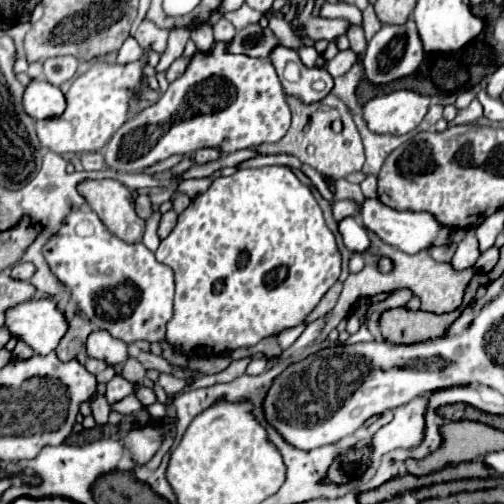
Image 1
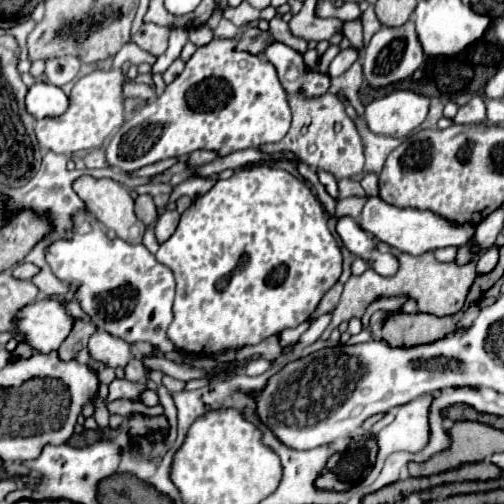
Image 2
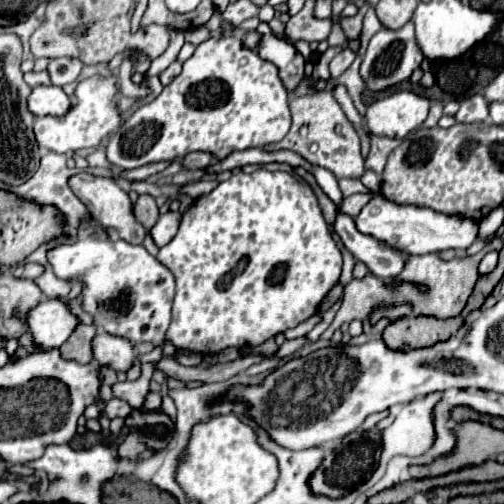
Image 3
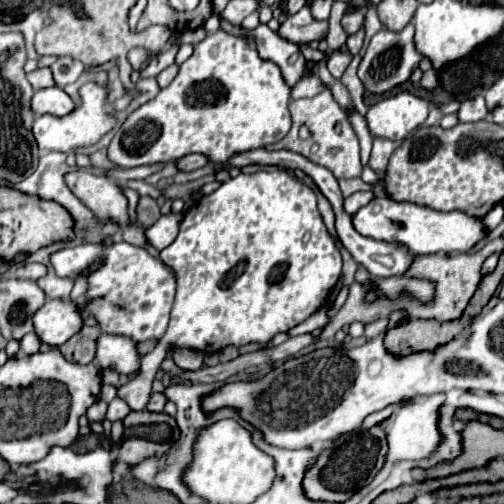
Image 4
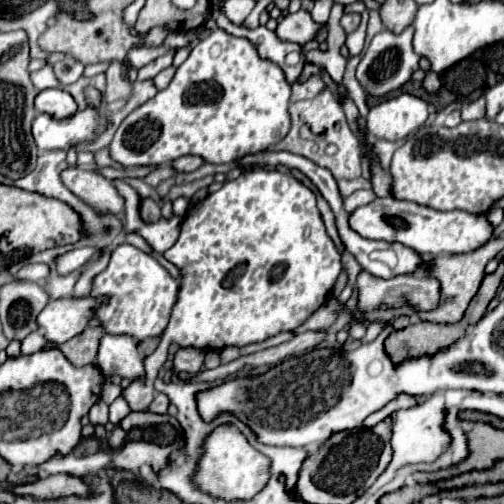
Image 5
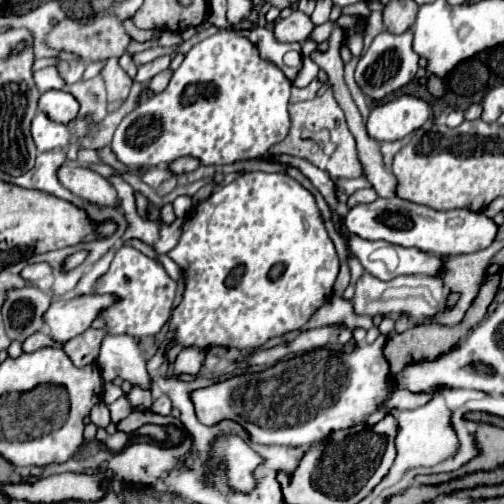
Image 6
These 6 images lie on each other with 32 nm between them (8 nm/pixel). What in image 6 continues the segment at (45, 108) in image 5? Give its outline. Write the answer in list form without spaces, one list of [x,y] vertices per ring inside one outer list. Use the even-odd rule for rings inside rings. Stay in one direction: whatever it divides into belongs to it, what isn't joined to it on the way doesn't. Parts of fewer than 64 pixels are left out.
[[[64,90],[44,92],[40,96],[38,106],[52,122],[58,122],[58,124],[68,124],[68,122],[76,120],[76,116],[80,112],[78,100],[72,94],[64,92]]]

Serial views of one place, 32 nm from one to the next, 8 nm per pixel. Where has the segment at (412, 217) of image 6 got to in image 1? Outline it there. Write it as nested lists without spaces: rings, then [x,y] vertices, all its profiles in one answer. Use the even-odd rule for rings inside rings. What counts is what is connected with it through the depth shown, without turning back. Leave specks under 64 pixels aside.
[[[378,198],[366,200],[366,206],[362,208],[362,224],[366,230],[374,232],[380,240],[384,240],[390,246],[396,246],[398,250],[406,254],[418,254],[422,250],[428,250],[432,246],[448,246],[458,244],[468,234],[468,228],[452,228],[436,220],[430,212],[412,212],[412,210],[394,210],[386,204],[382,204]]]

